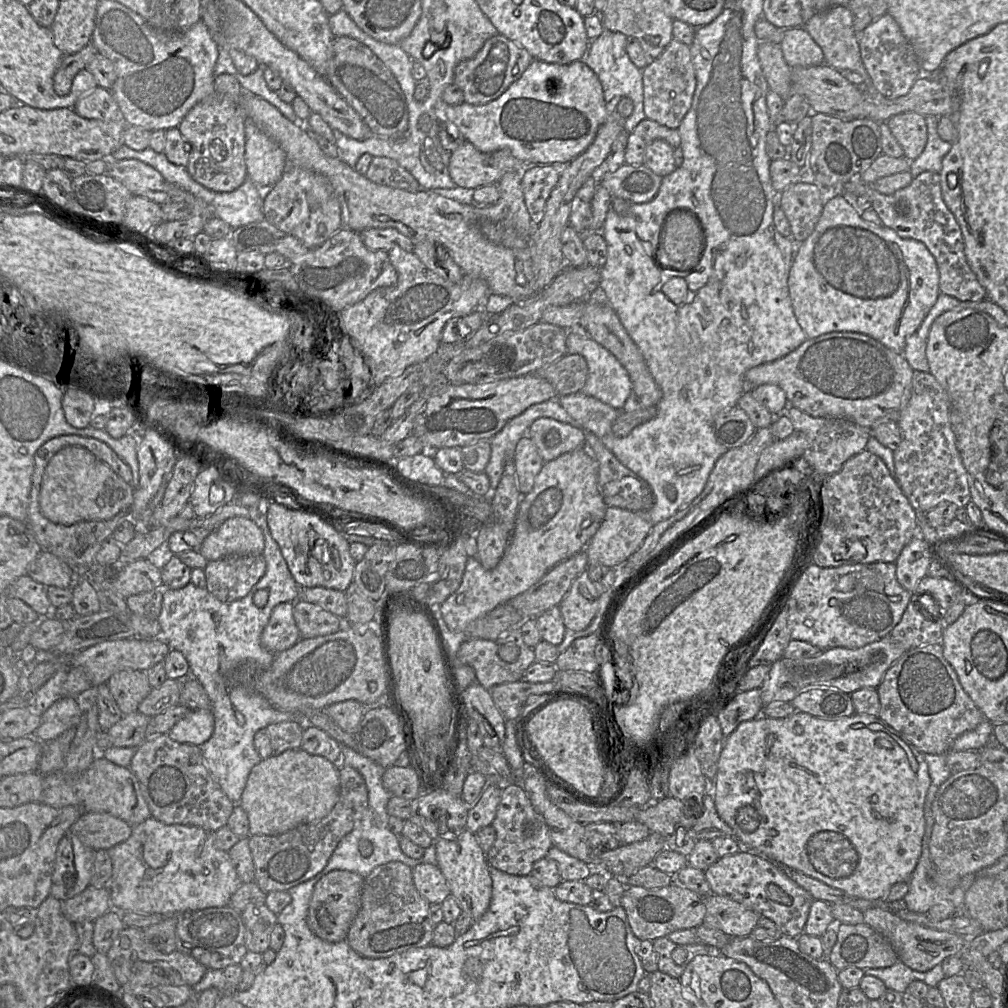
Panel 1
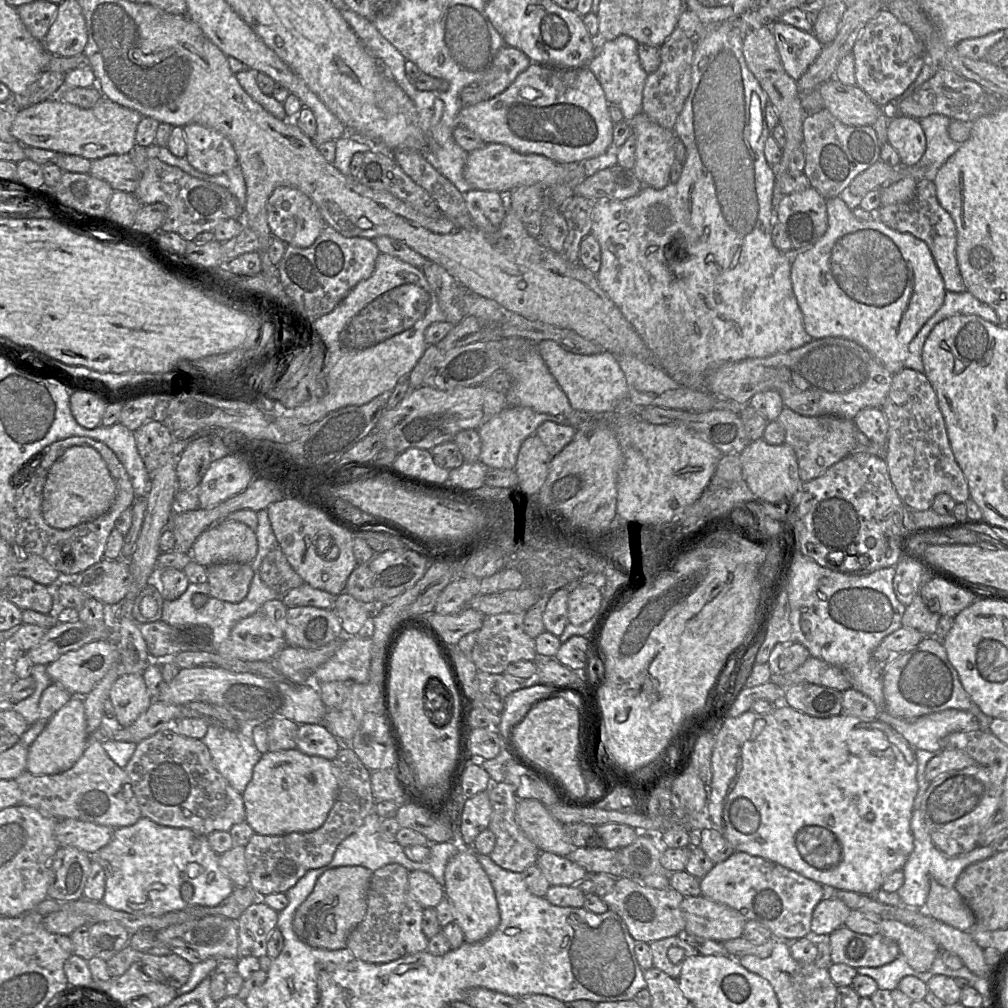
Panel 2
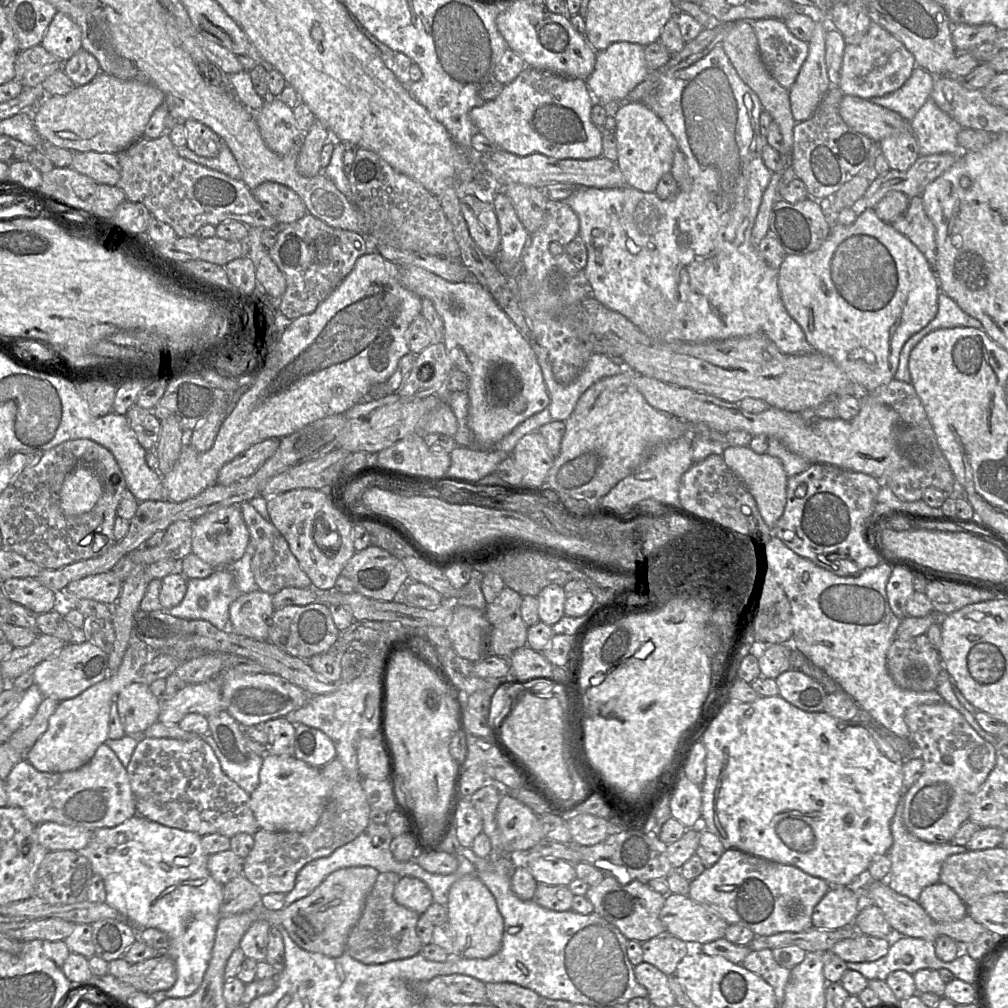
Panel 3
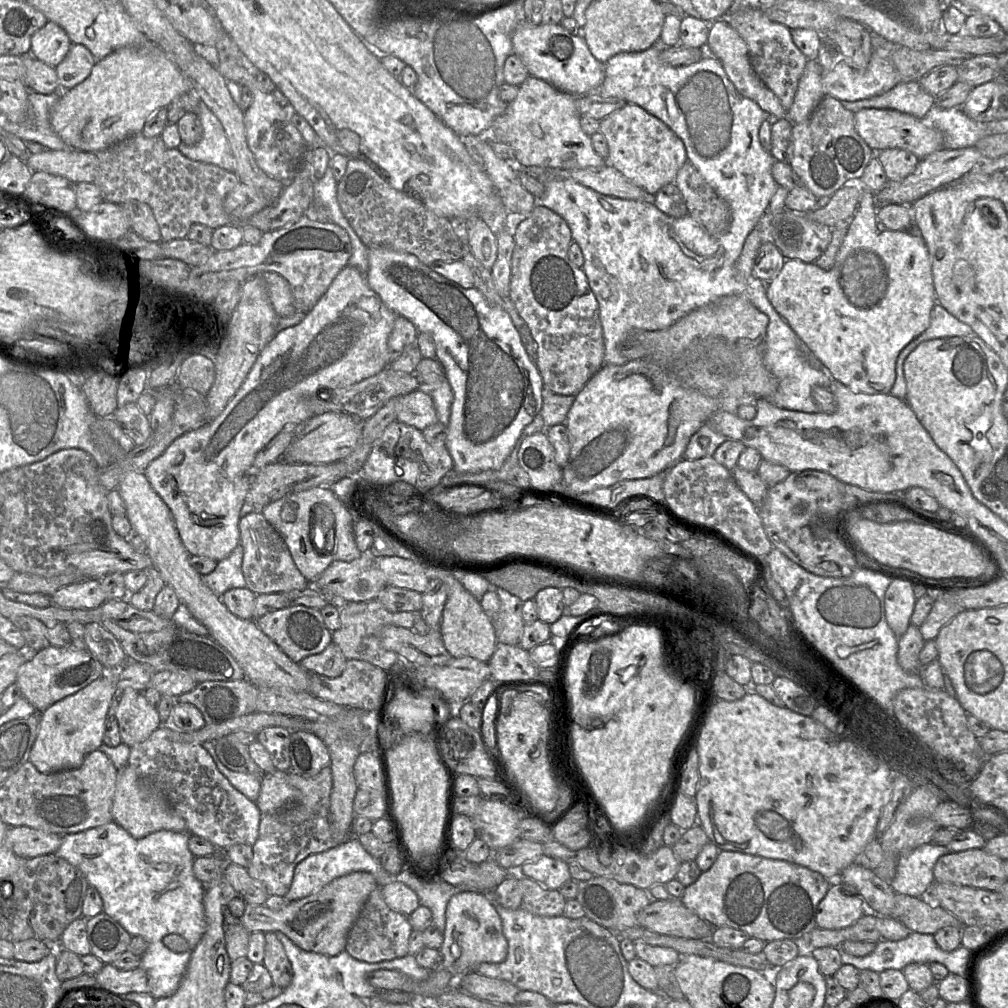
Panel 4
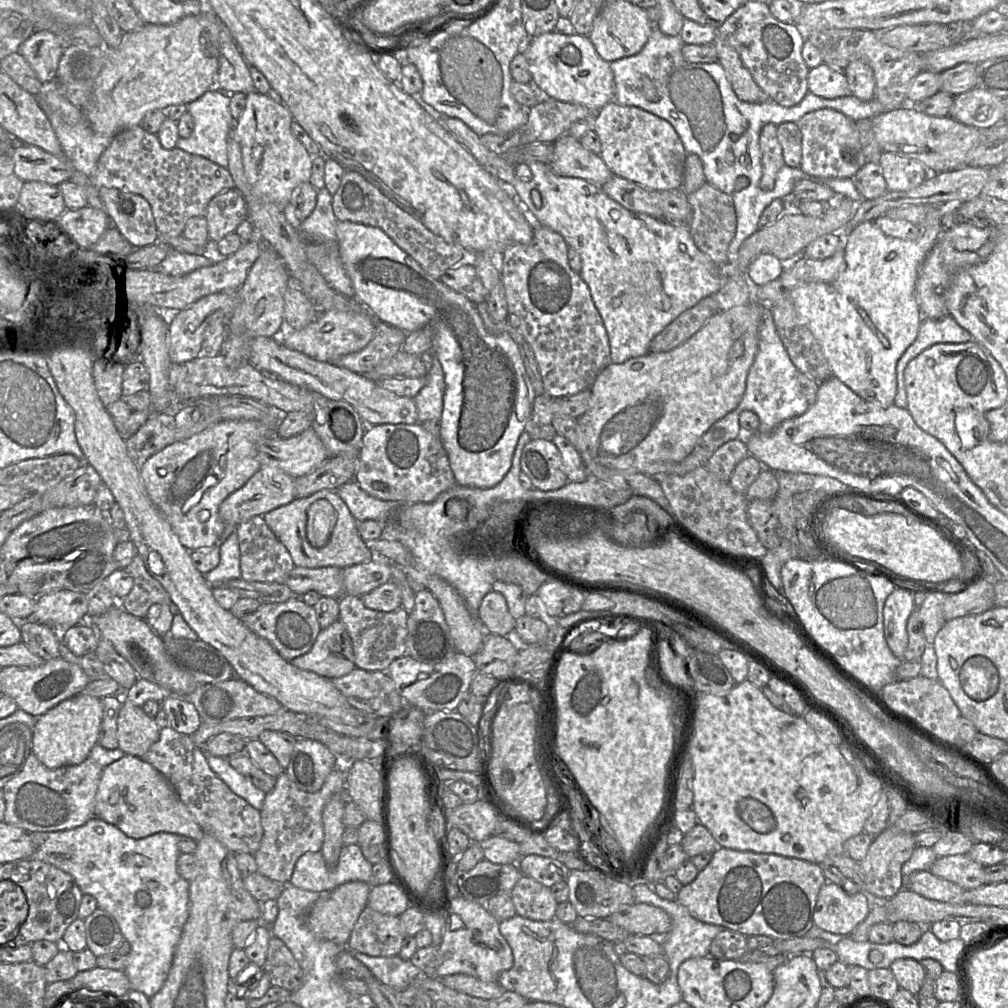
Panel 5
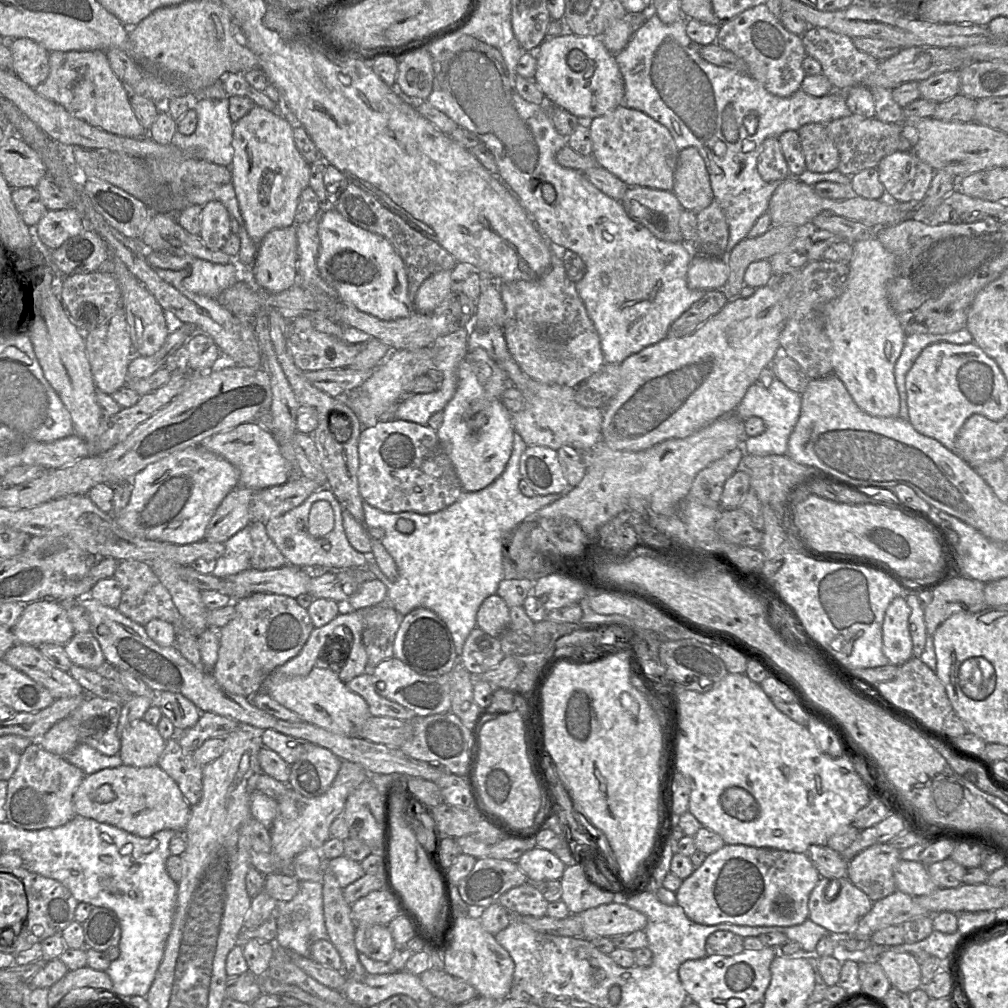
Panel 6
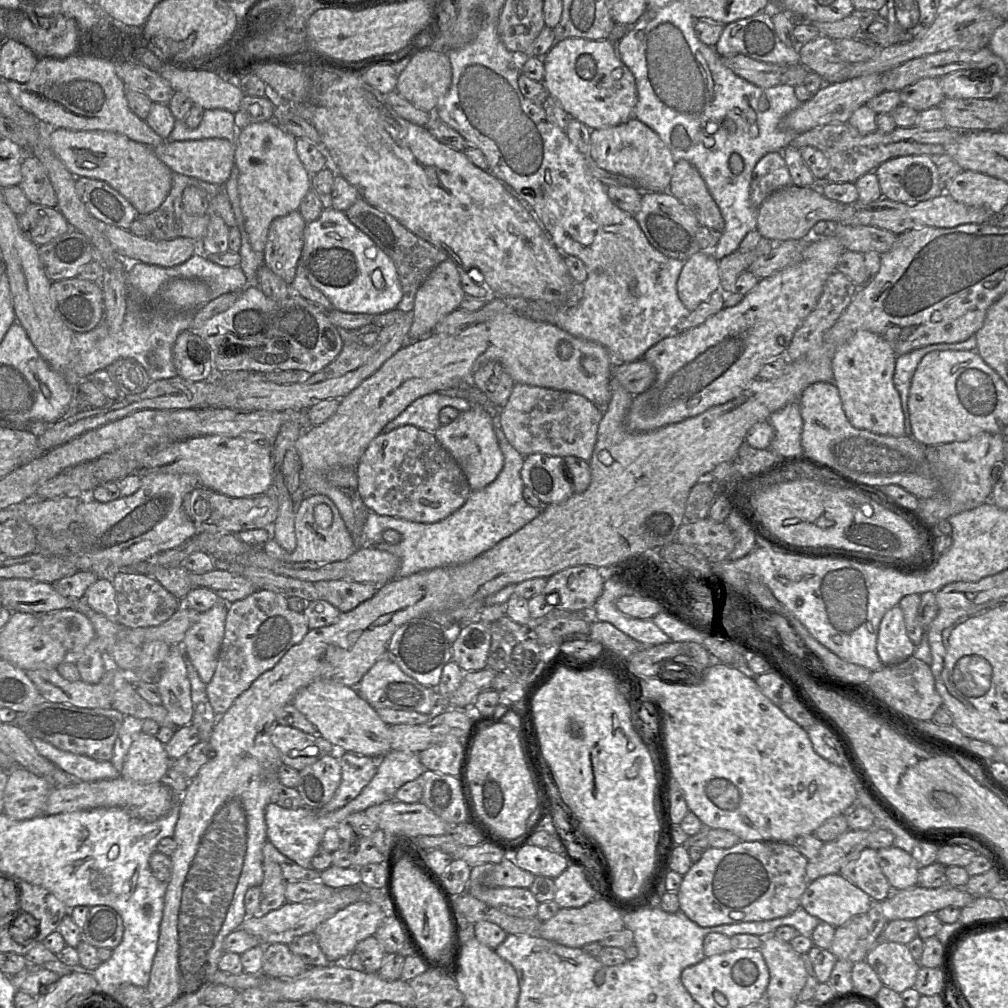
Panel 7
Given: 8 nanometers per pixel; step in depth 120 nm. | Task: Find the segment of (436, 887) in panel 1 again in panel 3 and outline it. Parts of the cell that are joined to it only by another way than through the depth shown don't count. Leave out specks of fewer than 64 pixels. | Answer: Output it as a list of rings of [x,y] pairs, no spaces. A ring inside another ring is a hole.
[[[405,876],[400,878],[393,892],[394,900],[419,915],[433,903],[432,892],[421,880]]]

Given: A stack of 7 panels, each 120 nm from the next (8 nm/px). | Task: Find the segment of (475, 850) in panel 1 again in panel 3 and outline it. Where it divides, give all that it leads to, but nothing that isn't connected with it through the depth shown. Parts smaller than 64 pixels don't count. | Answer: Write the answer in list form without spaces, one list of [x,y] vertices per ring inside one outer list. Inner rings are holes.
[[[475,875],[458,879],[448,892],[448,922],[454,932],[452,956],[485,959],[496,954],[502,944],[503,918],[489,889]]]

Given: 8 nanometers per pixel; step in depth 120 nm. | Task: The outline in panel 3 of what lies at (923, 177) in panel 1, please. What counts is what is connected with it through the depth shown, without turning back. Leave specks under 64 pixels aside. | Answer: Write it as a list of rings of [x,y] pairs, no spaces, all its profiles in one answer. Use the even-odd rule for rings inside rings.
[[[921,196],[911,198],[905,213],[891,225],[917,246],[935,271],[937,250],[935,227],[924,210]]]

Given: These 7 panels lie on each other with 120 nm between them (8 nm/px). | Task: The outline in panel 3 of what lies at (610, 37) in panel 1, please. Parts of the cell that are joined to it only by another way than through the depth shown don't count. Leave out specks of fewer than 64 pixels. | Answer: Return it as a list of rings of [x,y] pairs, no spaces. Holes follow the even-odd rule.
[[[616,42],[607,49],[596,53],[594,70],[586,82],[597,102],[609,103],[625,100],[629,92],[651,72],[651,69],[646,64],[642,45],[630,42]]]

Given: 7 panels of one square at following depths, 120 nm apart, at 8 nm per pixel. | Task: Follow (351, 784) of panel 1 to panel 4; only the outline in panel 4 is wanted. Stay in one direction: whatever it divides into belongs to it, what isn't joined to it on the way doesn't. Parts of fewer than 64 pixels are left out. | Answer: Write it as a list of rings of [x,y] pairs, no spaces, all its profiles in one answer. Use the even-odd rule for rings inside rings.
[[[330,766],[323,768],[314,776],[300,776],[288,772],[288,781],[294,788],[294,800],[270,814],[263,814],[259,825],[259,836],[253,845],[253,858],[247,868],[249,875],[262,882],[269,895],[285,896],[292,884],[296,866],[311,854],[327,851],[340,843],[332,835],[329,822],[330,794],[332,790],[332,770]]]

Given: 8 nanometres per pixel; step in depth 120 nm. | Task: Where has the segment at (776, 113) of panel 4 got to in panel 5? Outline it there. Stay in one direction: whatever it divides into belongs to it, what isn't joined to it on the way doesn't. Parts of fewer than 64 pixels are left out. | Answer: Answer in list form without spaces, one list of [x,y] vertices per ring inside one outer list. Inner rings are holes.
[[[718,36],[712,43],[717,51],[718,62],[723,66],[726,77],[737,97],[749,103],[770,101],[769,96],[757,85],[739,54]]]

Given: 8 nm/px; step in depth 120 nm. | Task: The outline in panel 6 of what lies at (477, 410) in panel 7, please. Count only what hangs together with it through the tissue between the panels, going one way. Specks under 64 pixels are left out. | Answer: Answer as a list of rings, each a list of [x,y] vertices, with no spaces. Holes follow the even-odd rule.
[[[482,347],[468,350],[459,364],[457,388],[443,410],[443,422],[436,434],[463,491],[476,492],[493,483],[510,459],[515,431],[512,413],[501,401],[509,385],[506,371]]]

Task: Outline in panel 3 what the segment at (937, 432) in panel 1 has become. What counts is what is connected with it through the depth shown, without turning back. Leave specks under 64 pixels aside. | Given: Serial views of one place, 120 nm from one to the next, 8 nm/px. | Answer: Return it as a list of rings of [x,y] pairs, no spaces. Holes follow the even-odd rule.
[[[893,378],[866,393],[870,393],[871,397],[898,413],[897,442],[902,455],[908,459],[907,466],[893,472],[881,483],[887,485],[896,496],[909,502],[922,500],[923,493],[928,487],[936,487],[953,499],[966,498],[963,487],[956,481],[938,445],[932,425],[912,383]]]

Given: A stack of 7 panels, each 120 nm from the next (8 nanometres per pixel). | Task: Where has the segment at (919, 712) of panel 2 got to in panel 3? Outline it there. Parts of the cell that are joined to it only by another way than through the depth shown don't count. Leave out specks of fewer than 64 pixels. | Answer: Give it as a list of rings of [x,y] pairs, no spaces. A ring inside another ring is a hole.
[[[926,634],[909,640],[894,639],[888,649],[886,662],[894,682],[903,689],[916,692],[936,690],[937,679],[943,669],[939,651],[932,646]]]

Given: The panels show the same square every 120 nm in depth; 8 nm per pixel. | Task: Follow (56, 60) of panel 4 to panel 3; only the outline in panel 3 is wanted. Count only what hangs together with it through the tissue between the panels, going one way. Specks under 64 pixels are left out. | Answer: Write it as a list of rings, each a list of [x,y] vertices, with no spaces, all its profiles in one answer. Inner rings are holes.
[[[57,11],[40,44],[51,54],[67,61],[82,48],[80,28],[67,14]]]

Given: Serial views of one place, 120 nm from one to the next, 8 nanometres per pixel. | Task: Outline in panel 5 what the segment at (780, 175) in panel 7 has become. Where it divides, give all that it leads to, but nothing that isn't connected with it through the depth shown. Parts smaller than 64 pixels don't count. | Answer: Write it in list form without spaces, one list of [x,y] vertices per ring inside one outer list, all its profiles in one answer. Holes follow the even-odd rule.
[[[767,123],[762,127],[759,144],[762,153],[760,187],[763,190],[770,190],[774,186],[778,171],[785,165],[782,147],[777,138],[777,125]]]

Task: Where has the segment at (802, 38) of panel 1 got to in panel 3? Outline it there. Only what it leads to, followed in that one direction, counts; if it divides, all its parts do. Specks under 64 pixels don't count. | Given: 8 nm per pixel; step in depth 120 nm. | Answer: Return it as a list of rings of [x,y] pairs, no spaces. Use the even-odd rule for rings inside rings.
[[[766,18],[751,25],[765,67],[782,87],[790,90],[808,55],[809,43],[796,38],[783,20]]]

